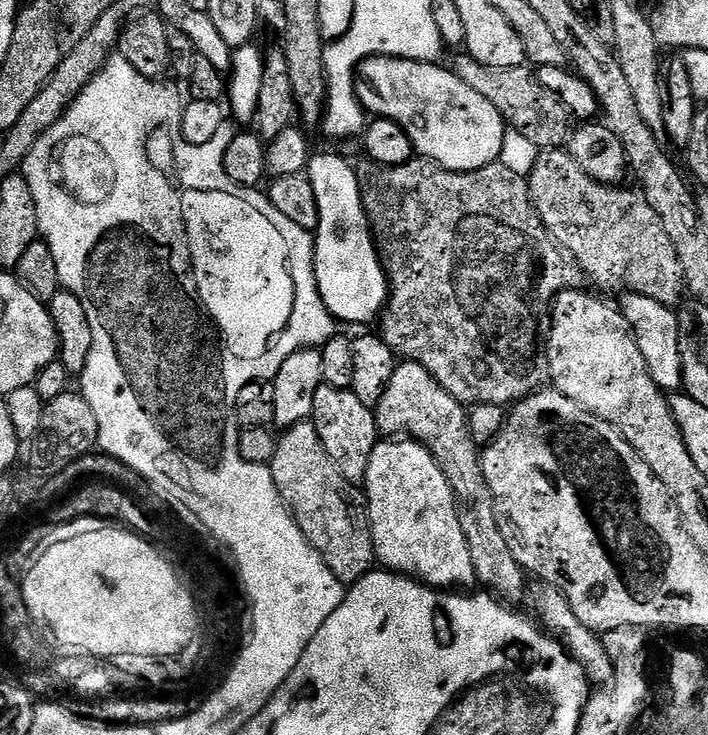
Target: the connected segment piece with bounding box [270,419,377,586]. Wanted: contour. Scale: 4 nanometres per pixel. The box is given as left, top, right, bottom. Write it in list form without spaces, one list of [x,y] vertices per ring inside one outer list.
[[[311,419],[283,429],[276,441],[270,467],[278,494],[296,519],[296,525],[302,530],[308,545],[319,554],[322,562],[326,562],[328,569],[345,586],[355,584],[373,571],[377,559],[365,497],[358,491],[357,485],[346,482],[334,462],[330,462],[330,454],[326,454],[322,438],[318,438]]]

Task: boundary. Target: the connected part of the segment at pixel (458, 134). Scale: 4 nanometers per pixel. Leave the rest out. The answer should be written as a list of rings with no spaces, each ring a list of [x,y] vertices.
[[[371,56],[356,71],[356,96],[365,111],[373,117],[398,122],[398,126],[406,130],[413,149],[423,159],[439,164],[445,172],[473,172],[497,163],[506,131],[502,114],[498,114],[498,110],[494,110],[494,106],[490,106],[482,94],[470,90],[466,82],[459,80],[447,67],[440,66],[436,62],[402,60],[398,56]]]

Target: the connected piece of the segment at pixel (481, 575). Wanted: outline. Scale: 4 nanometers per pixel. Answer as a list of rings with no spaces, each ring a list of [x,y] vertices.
[[[400,362],[374,411],[377,433],[388,438],[414,440],[430,453],[434,462],[438,462],[442,474],[446,474],[446,482],[450,482],[450,490],[456,496],[462,534],[466,534],[466,546],[470,546],[470,558],[474,558],[477,581],[501,601],[512,606],[519,605],[519,600],[523,601],[526,596],[526,573],[514,558],[512,548],[506,546],[502,530],[498,530],[494,502],[480,465],[481,453],[468,429],[465,405],[446,394],[446,390],[442,390],[439,382],[422,365]]]

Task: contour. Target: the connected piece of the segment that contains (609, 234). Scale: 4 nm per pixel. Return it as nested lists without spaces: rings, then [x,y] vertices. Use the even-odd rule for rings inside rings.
[[[564,150],[541,151],[532,172],[526,177],[526,183],[528,198],[536,217],[544,223],[544,229],[571,257],[581,273],[601,288],[601,293],[637,292],[639,296],[654,298],[654,302],[659,304],[676,306],[681,303],[684,275],[682,266],[678,266],[678,254],[674,254],[674,245],[670,243],[662,221],[658,214],[654,214],[650,202],[646,202],[643,192],[635,187],[616,188],[620,186],[590,178],[590,174],[586,174],[586,170],[582,170],[582,166],[578,166],[578,162]]]

